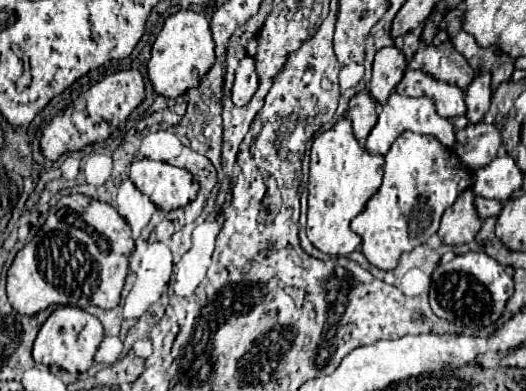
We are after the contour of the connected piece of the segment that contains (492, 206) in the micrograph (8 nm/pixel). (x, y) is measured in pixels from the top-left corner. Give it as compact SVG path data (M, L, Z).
M476 197L474 199L474 207L476 207L476 213L480 215L480 219L486 219L486 217L494 217L500 213L504 203L500 201L492 201L492 199L484 199L484 197Z

